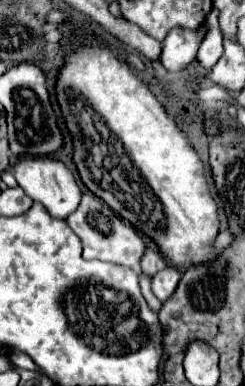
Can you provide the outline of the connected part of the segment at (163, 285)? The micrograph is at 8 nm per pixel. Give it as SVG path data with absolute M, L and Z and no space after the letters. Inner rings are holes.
M168 266L168 268L164 268L162 272L158 272L158 274L152 278L152 292L154 292L154 296L156 296L160 302L166 302L166 300L174 294L180 278L182 278L182 274L180 274L174 266Z

